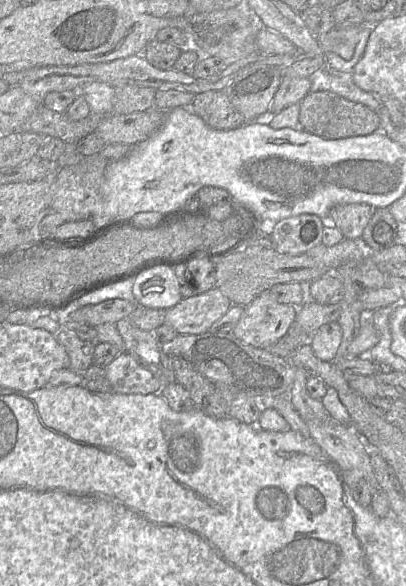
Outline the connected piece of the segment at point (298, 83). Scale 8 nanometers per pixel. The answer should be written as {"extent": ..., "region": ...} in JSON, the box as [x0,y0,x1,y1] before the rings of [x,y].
{"extent":[252,76,311,125],"region":[[[283,76],[266,114],[252,122],[268,125],[274,115],[288,106],[299,104],[310,92],[311,81],[309,78]]]}

